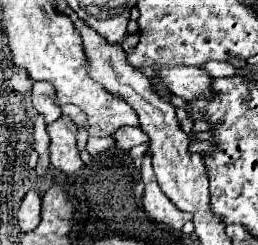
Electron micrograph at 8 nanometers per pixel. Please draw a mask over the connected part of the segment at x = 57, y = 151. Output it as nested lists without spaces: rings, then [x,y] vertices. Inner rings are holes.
[[[59,117],[55,123],[47,125],[51,137],[51,165],[63,173],[75,173],[83,167],[83,161],[75,143],[75,123],[69,117]]]

